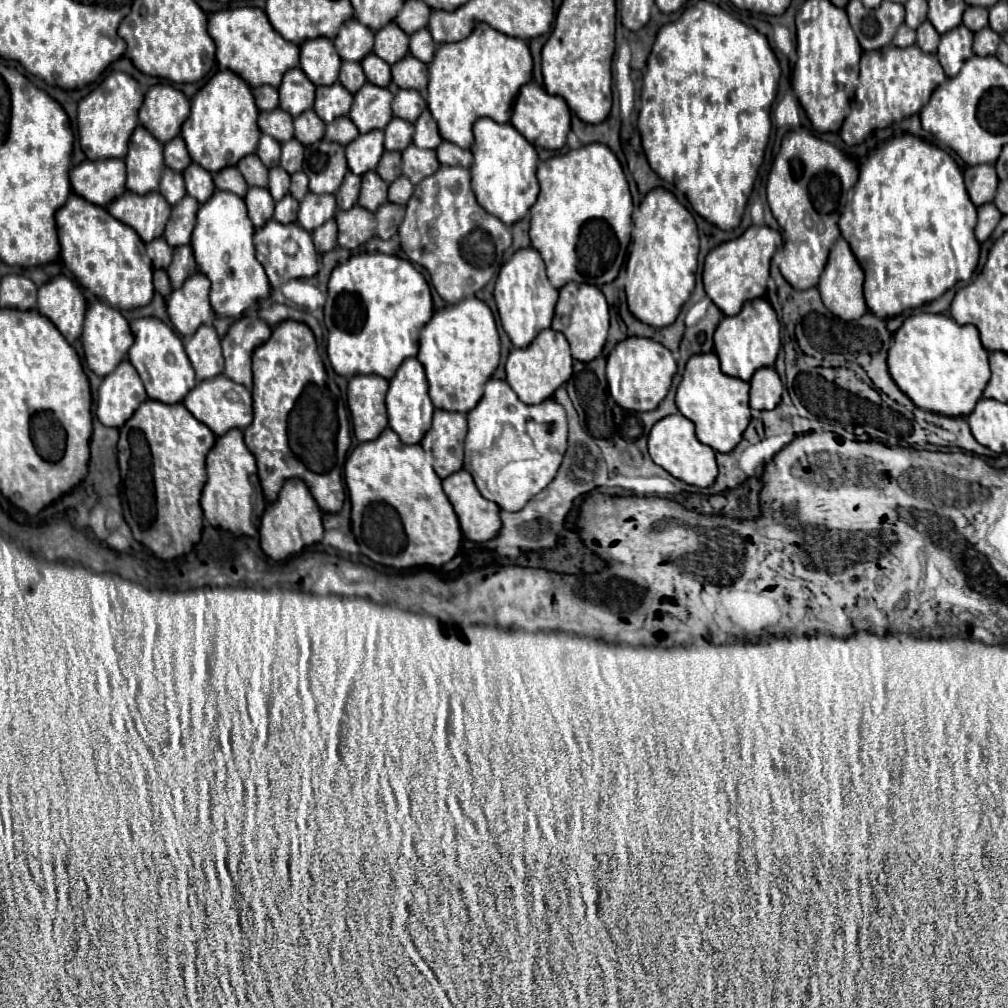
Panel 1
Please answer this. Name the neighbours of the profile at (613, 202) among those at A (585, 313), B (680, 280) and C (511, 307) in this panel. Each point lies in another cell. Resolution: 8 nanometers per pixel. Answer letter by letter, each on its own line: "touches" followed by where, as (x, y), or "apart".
A: touches (581, 283)
B: touches (631, 228)
C: touches (545, 267)

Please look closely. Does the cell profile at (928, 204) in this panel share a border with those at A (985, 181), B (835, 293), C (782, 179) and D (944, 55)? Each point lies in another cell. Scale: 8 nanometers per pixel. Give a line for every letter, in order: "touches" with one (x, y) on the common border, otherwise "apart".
A: touches (967, 191)
B: touches (860, 267)
C: touches (847, 200)
D: apart

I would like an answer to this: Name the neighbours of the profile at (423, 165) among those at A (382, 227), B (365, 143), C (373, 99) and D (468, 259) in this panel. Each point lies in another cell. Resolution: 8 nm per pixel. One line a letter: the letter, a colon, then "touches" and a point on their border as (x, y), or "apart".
A: apart
B: apart
C: apart
D: touches (428, 176)

